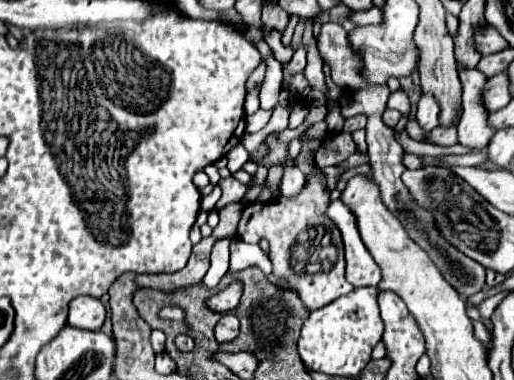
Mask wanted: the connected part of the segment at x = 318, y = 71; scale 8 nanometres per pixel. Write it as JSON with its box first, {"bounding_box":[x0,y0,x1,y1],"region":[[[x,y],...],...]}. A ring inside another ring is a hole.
{"bounding_box":[302,20,326,92],"region":[[[308,20],[308,28],[306,28],[306,34],[304,34],[302,46],[306,48],[306,58],[308,58],[308,64],[304,68],[304,76],[310,82],[310,88],[318,88],[320,92],[326,92],[324,72],[322,72],[322,58],[320,58],[320,52],[316,50],[316,40],[312,36],[310,20]]]}

